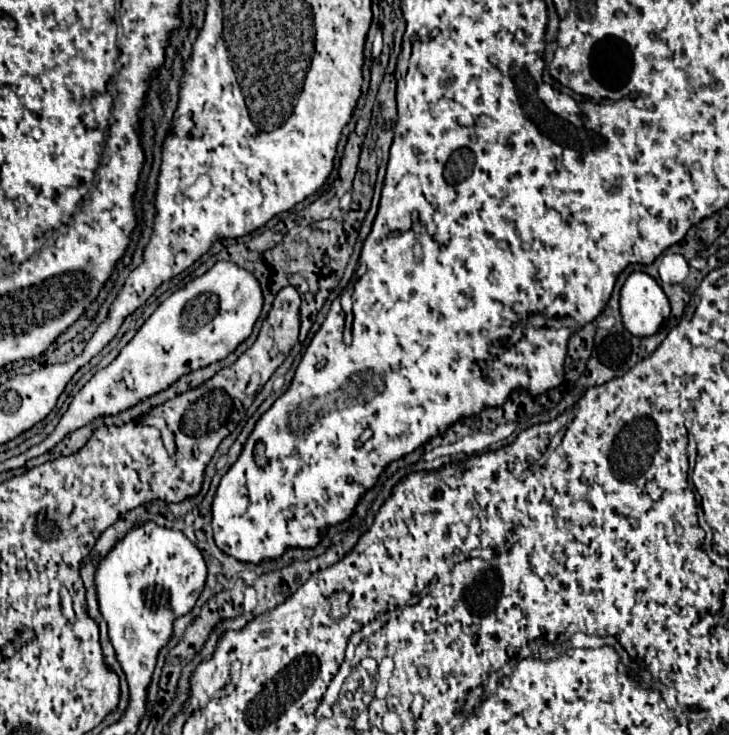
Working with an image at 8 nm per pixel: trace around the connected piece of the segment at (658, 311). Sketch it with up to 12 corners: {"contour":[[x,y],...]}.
{"contour":[[633,272],[619,296],[633,336],[653,336],[669,320],[665,292]]}

